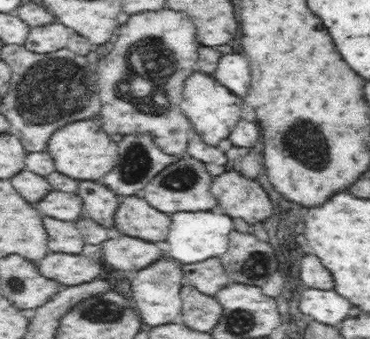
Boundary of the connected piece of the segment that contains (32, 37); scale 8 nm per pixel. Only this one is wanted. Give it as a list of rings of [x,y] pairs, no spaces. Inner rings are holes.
[[[62,23],[31,27],[24,47],[44,56],[66,48],[68,41],[75,33],[75,31]]]

